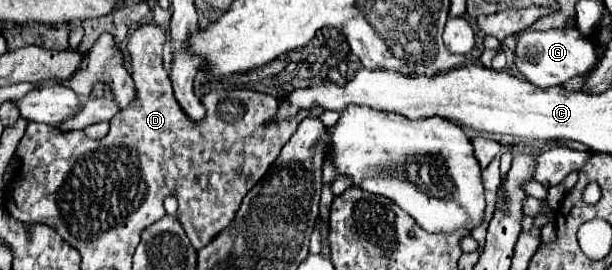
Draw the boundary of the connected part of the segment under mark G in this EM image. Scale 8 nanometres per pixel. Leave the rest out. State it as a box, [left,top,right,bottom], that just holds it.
[514,27,596,89]

